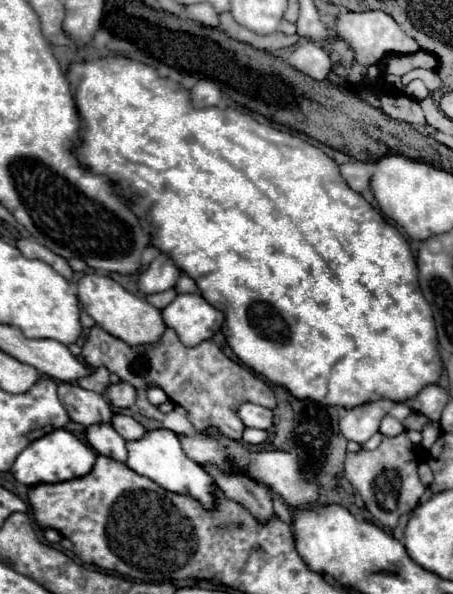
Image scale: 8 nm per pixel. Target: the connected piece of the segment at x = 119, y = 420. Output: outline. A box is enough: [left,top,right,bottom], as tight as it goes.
[111,414,147,440]

